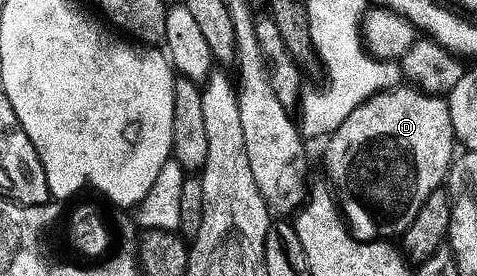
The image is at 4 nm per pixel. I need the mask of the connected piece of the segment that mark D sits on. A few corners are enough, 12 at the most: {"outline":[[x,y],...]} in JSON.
{"outline":[[444,97],[368,98],[325,150],[352,234],[397,240],[446,185]]}

